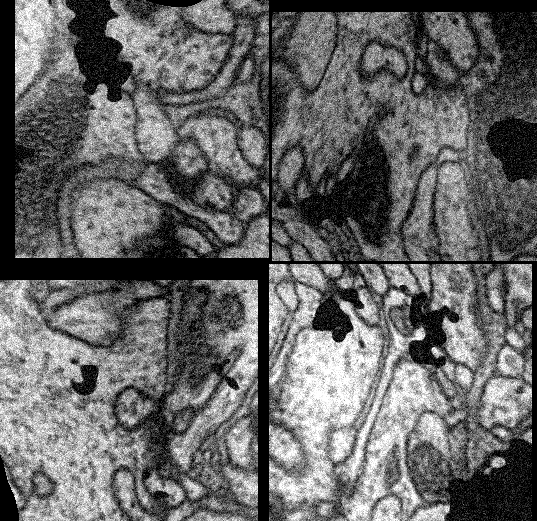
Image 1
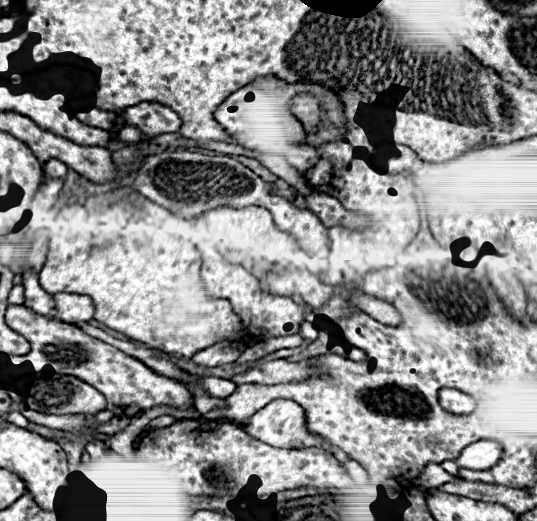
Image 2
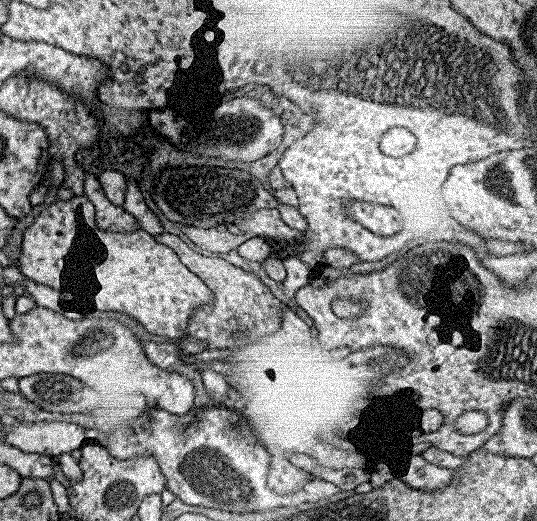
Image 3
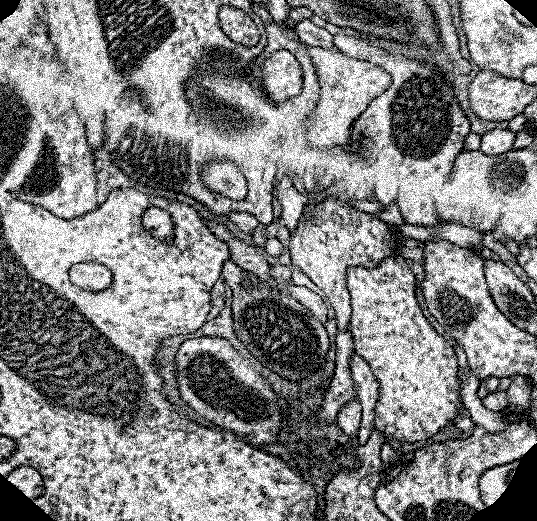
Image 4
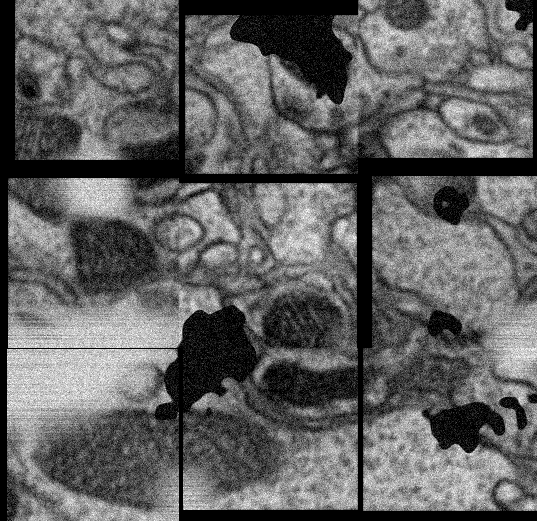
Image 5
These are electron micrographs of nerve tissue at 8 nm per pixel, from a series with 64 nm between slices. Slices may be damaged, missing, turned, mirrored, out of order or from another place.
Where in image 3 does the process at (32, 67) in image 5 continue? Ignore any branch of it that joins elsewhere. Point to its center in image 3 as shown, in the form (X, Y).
(527, 424)

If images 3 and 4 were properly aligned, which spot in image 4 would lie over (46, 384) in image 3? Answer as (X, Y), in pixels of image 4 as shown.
(520, 314)

